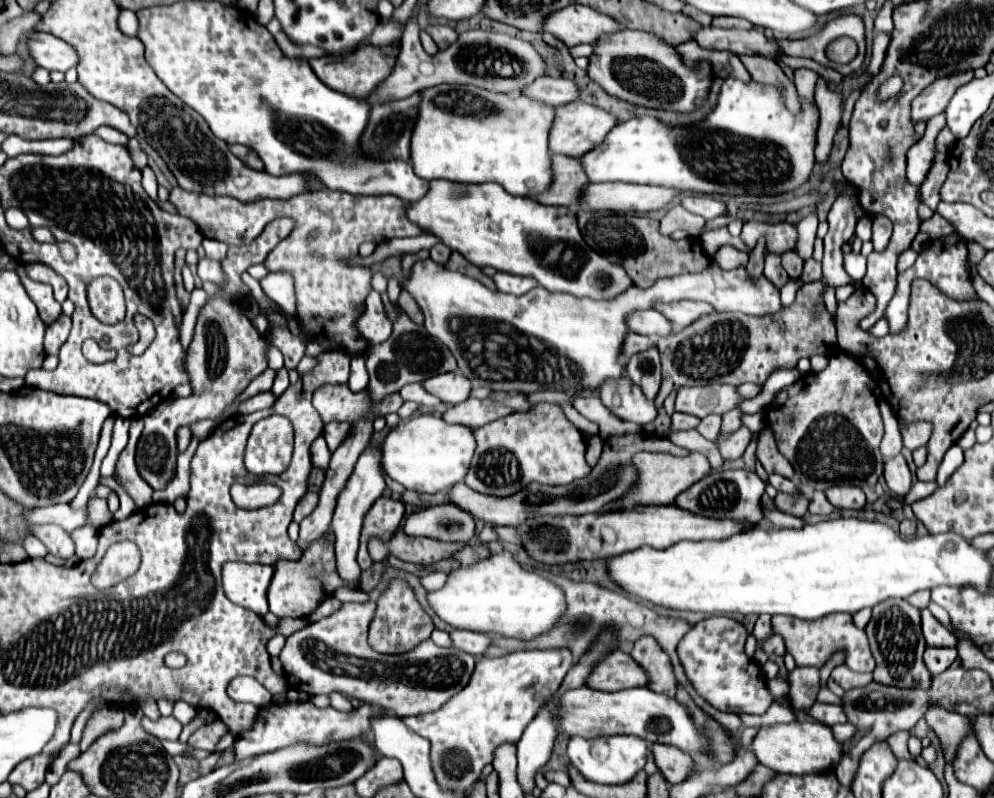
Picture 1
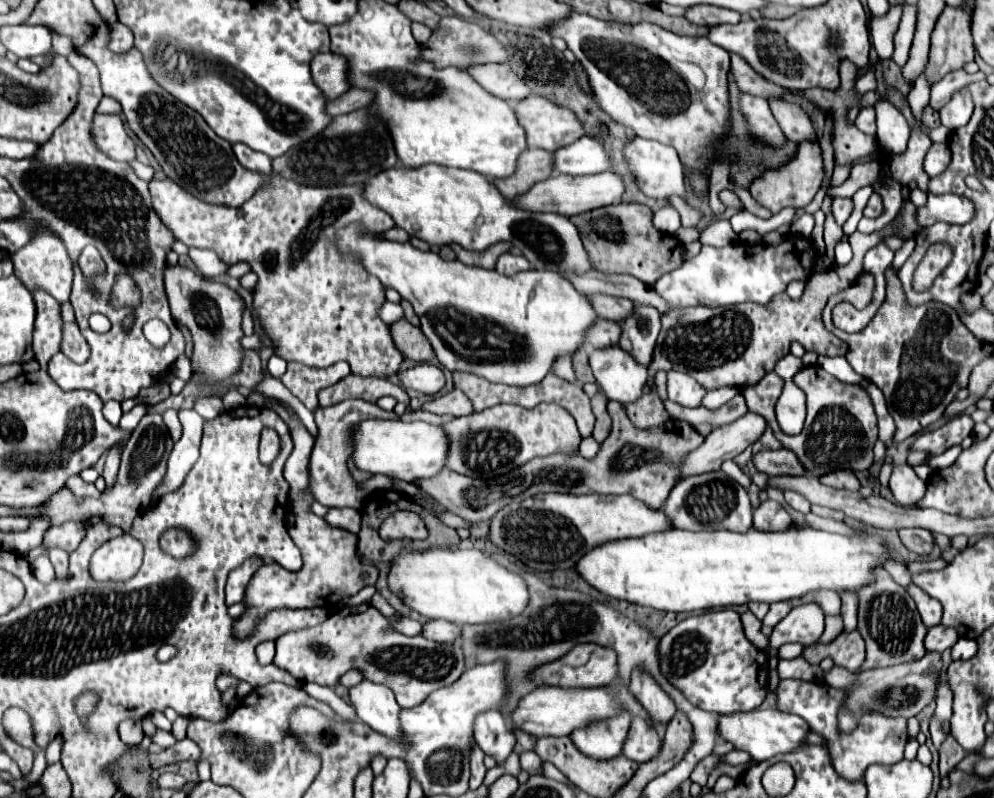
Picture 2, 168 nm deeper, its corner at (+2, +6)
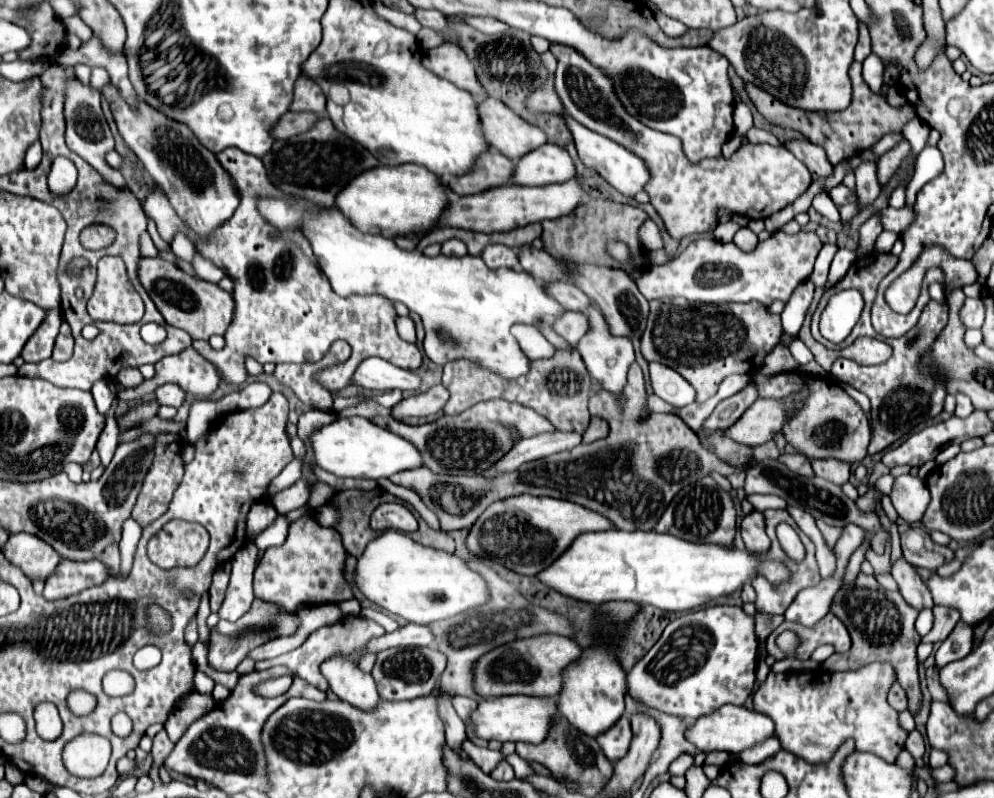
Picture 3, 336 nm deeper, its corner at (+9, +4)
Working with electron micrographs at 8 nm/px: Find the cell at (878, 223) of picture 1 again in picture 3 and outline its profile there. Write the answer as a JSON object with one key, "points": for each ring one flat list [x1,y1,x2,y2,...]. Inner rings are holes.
{"points":[[876,162,860,164,856,168,856,192,860,196,860,204,870,206,878,198,880,190,882,190,882,186,876,176]]}

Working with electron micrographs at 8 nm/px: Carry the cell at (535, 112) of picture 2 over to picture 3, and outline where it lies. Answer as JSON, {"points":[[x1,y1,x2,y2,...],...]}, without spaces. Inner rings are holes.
{"points":[[486,98,478,104,478,114,482,122,482,134,490,148,502,152,510,160,532,152,536,146,546,144,544,132,540,128,524,122,500,100]]}

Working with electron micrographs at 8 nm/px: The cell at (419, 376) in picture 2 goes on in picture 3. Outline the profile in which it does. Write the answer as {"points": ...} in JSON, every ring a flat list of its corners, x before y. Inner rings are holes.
{"points":[[364,358,356,372,352,374,352,384,366,388,366,390,418,390,420,378,414,376,410,370,402,370,398,366,392,366,390,362,382,358]]}

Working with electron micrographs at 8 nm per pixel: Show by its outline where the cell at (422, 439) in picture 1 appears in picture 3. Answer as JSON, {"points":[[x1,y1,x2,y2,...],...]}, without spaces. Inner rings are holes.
{"points":[[350,416,336,418,334,422,316,428,310,436,310,448,314,452,314,462,340,478,390,478,400,470,410,470,422,466,420,452,408,444,408,440,396,436,394,432,372,424,366,418]]}

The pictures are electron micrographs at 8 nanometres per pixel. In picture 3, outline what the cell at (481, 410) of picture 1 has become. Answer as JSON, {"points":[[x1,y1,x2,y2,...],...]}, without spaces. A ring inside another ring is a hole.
{"points":[[432,386,426,392,400,400,392,408,390,416,394,420,404,420,408,416,430,416,430,414,440,412,446,402,448,402,448,390,444,390,444,386]]}

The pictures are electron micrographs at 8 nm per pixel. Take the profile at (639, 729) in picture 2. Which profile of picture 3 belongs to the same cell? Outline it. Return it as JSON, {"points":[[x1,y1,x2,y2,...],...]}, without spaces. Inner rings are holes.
{"points":[[622,716,612,728,608,728,596,740,598,740,598,744,600,744,600,748,602,748,602,752,606,754,608,760,612,760,612,762,620,760,628,752,628,746,630,746,630,740,632,740,630,720,626,716]]}

